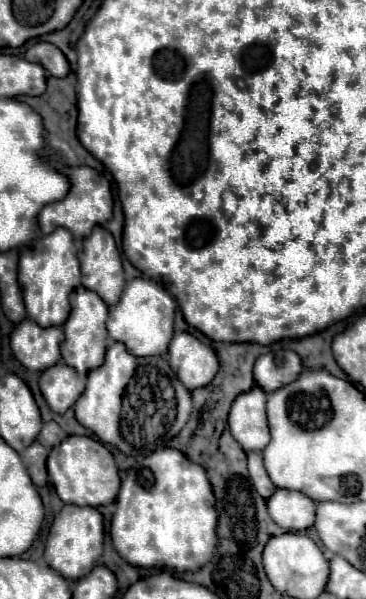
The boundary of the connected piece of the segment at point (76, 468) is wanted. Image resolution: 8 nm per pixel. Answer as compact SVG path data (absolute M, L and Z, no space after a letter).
M69 436L55 446L47 458L47 472L59 498L67 504L107 506L119 492L119 472L113 454L99 440L89 436Z

